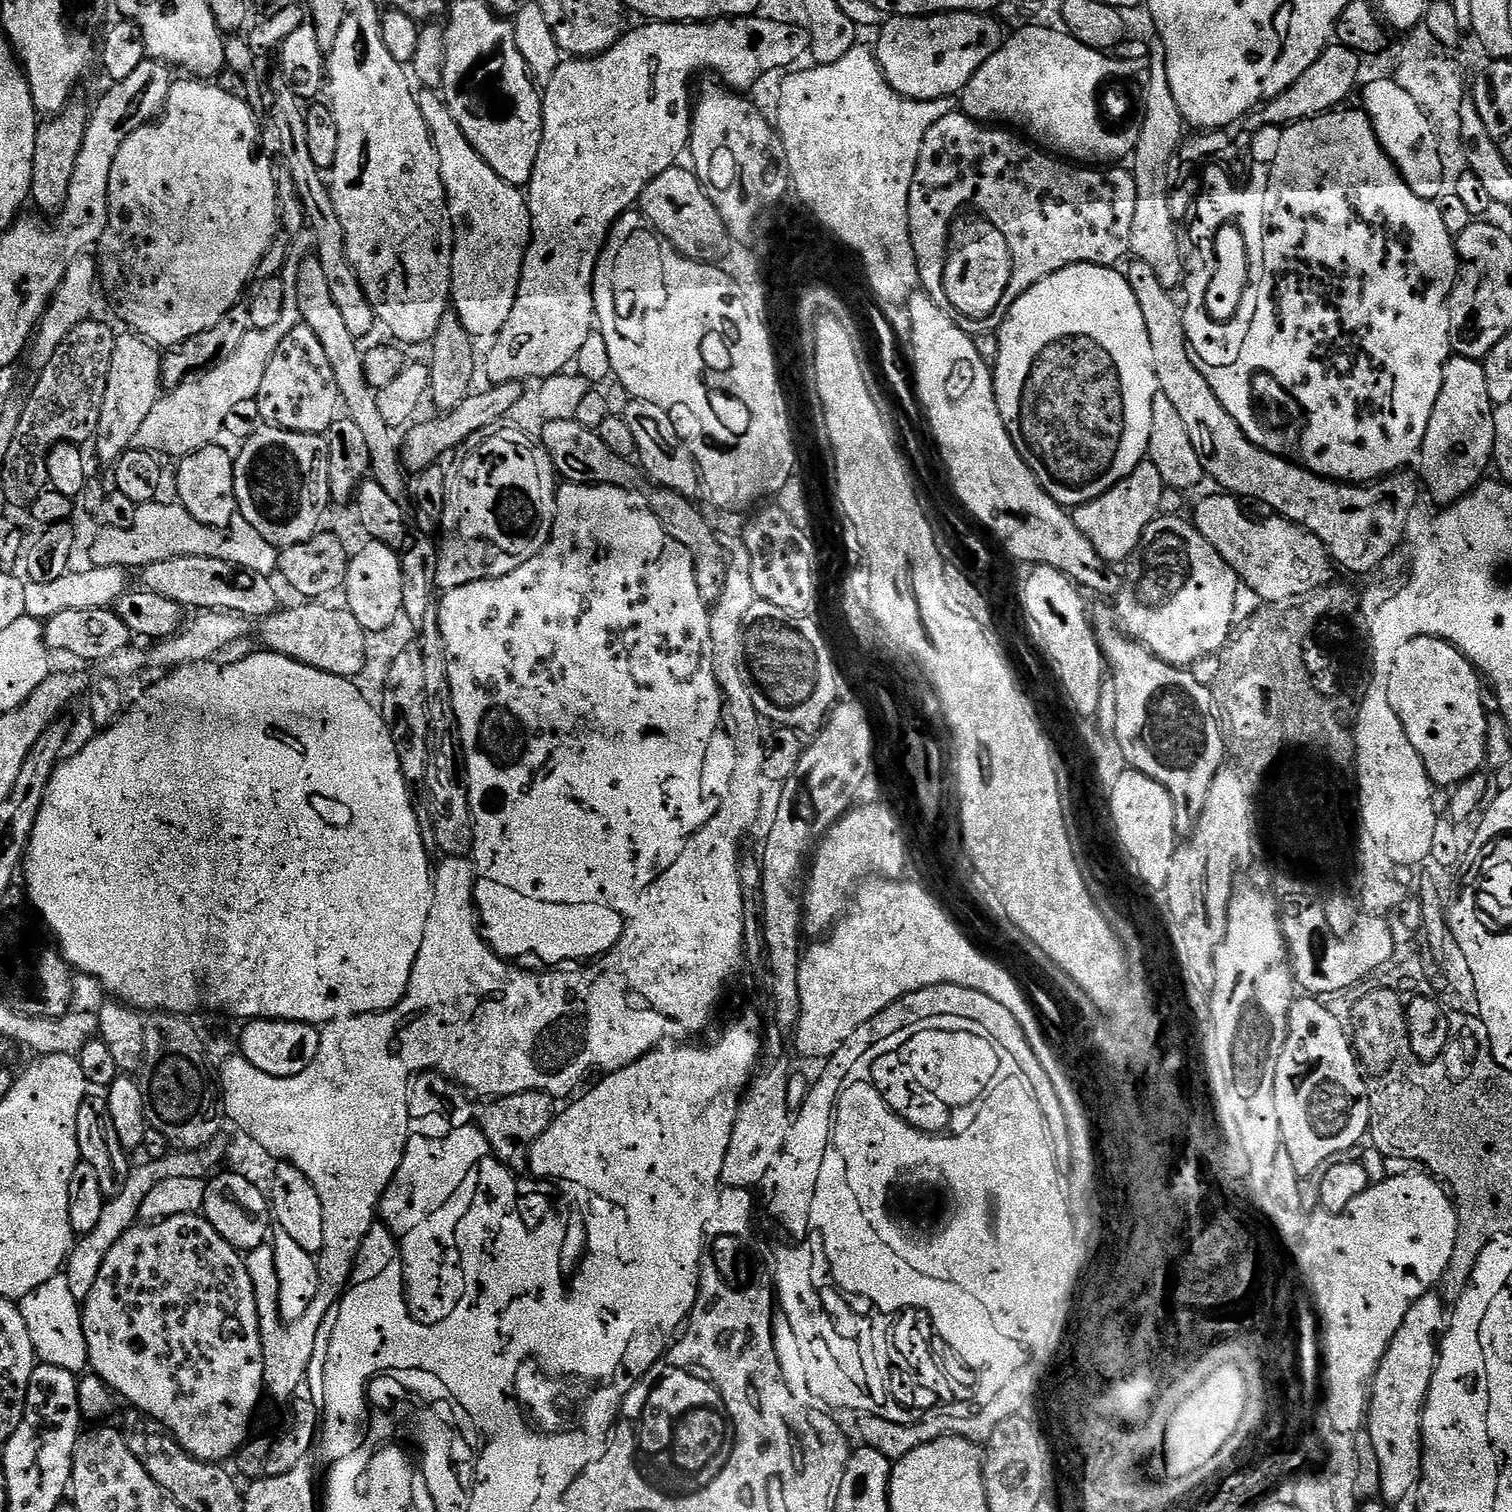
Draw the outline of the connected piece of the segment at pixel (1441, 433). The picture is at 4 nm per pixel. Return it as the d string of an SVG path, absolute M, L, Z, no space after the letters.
M1453 355L1444 365L1442 390L1434 402L1424 443L1418 453L1419 459L1424 459L1424 476L1430 487L1441 488L1444 492L1452 492L1455 488L1464 490L1481 475L1479 472L1494 456L1496 428L1493 407L1487 394L1483 363L1479 359Z

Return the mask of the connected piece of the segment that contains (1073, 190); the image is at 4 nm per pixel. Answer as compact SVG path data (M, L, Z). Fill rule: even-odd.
M956 110L938 117L928 129L925 127L918 144L920 157L917 160L915 157L912 184L908 187L908 231L912 234L919 283L925 284L929 288L925 289L940 302L946 301L946 282L950 282L954 274L964 282L964 292L976 292L976 300L984 300L984 296L980 296L984 284L976 284L976 217L980 214L983 221L990 222L1005 237L1012 260L1010 282L1017 288L1035 283L1040 276L1055 269L1065 261L1065 254L1074 262L1092 262L1101 257L1100 254L1112 253L1116 238L1127 237L1131 228L1136 186L1127 169L1102 171L1084 164L1086 162L1041 150L1027 139L1019 140L1015 131L995 132L988 127L992 126L985 126L962 110ZM1055 172L1060 175L1057 184L1053 184ZM952 256L960 256L960 264L956 264Z

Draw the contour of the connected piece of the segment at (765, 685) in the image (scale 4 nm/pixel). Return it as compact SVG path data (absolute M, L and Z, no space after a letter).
M766 610L761 616L753 615L743 626L743 674L750 688L757 692L752 691L757 697L765 696L774 707L791 710L810 698L816 684L816 664L812 664L808 644L804 644L792 628L784 628L780 620L771 616L772 612Z

